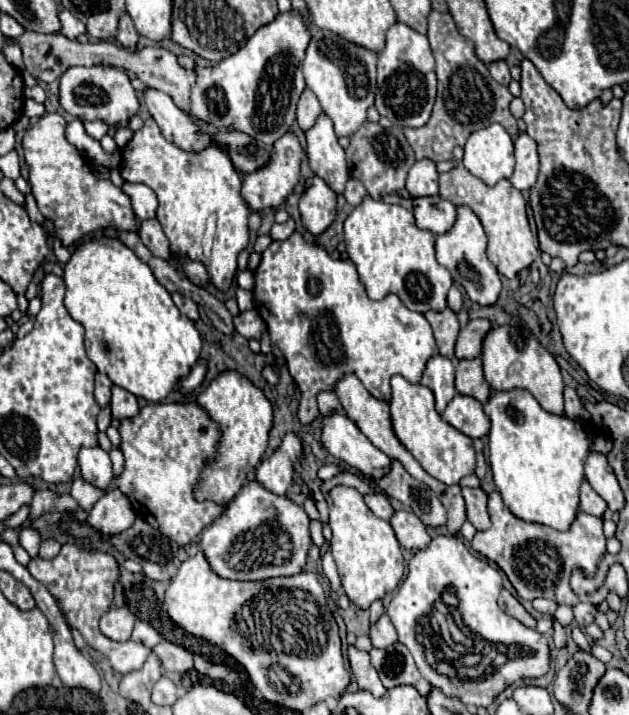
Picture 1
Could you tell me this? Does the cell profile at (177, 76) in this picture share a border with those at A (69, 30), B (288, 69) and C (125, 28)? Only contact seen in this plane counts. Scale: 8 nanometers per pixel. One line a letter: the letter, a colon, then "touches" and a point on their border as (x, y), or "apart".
A: touches (67, 36)
B: touches (190, 91)
C: touches (123, 46)

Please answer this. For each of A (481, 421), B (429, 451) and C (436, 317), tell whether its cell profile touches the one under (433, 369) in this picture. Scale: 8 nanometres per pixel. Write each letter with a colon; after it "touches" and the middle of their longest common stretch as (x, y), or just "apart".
A: touches (448, 403)
B: touches (433, 397)
C: touches (445, 356)

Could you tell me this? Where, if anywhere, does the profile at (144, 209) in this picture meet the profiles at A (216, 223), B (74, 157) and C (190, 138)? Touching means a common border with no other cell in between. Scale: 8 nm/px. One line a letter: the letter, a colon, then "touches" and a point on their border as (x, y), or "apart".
A: touches (150, 188)
B: touches (130, 201)
C: apart

